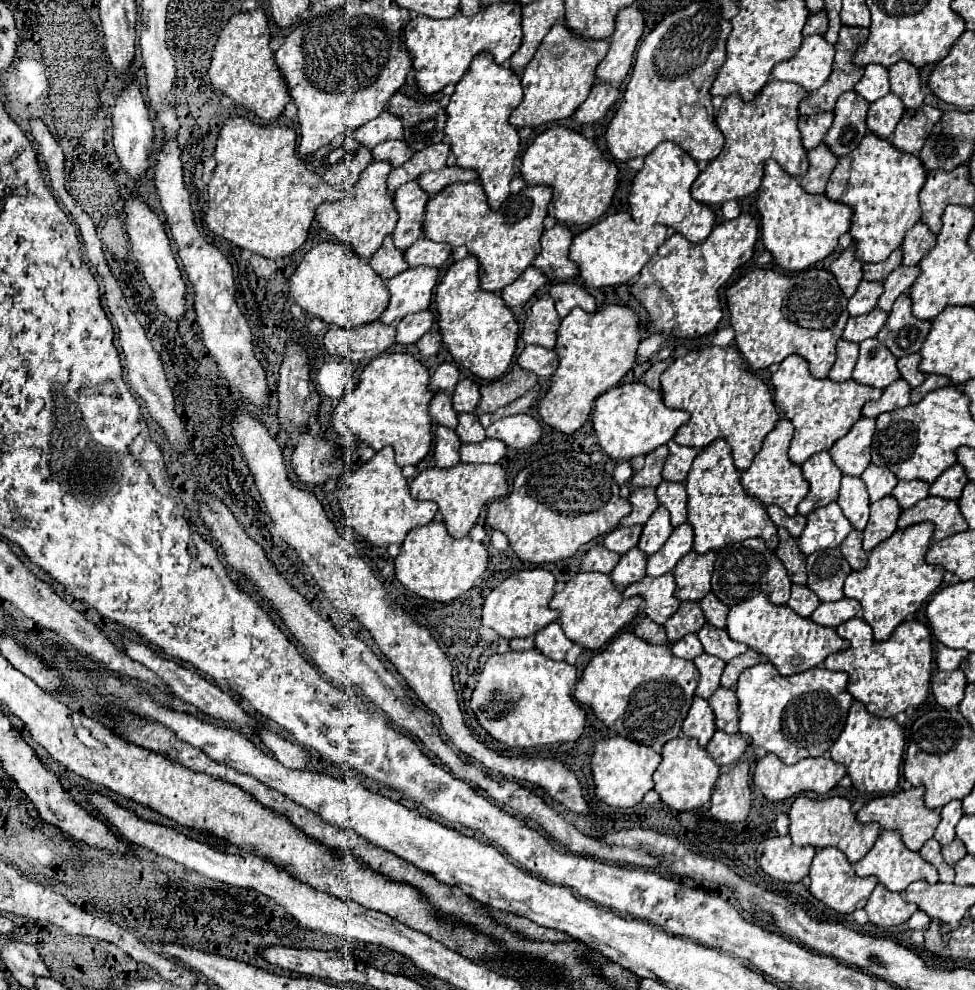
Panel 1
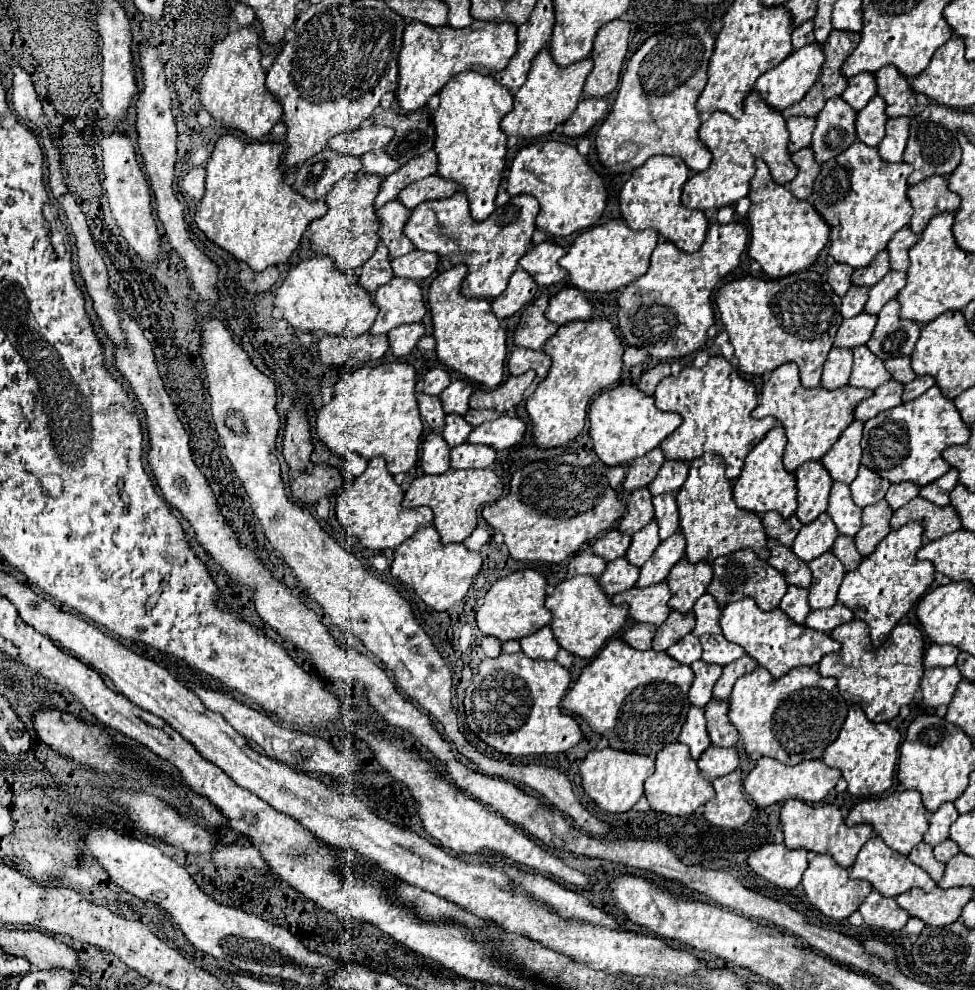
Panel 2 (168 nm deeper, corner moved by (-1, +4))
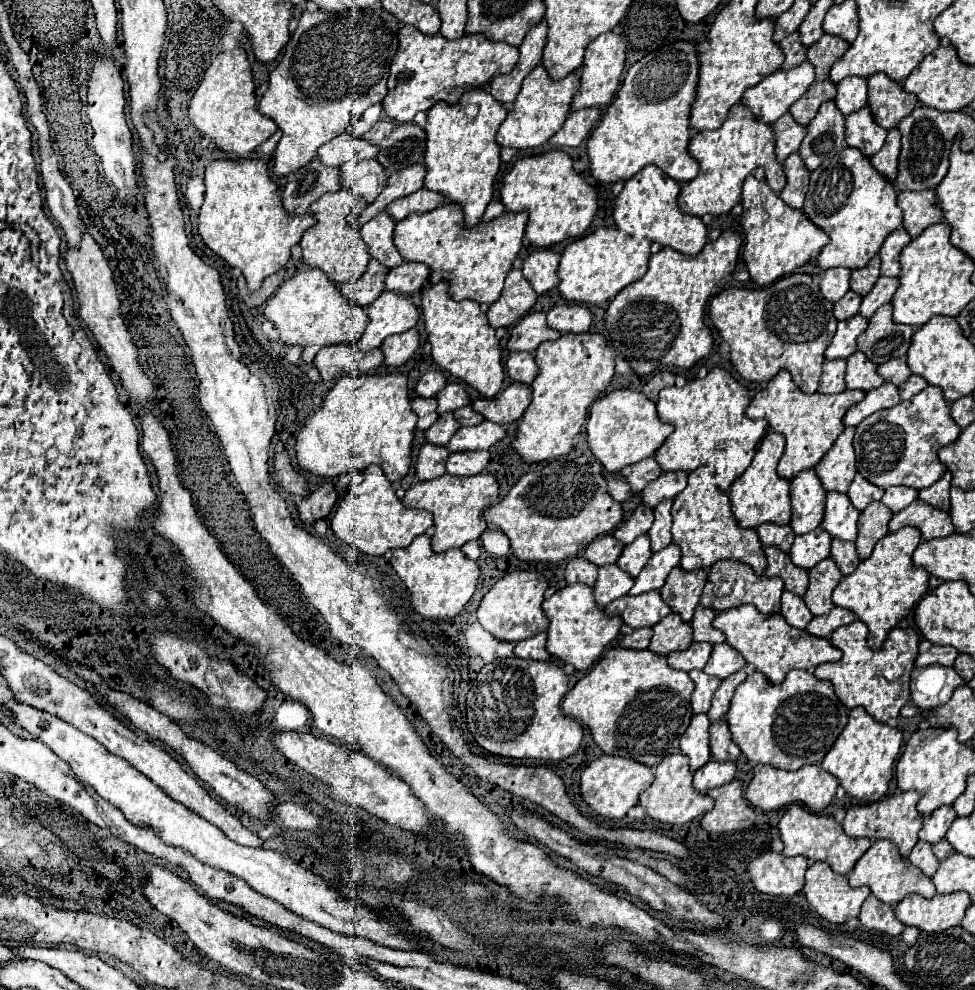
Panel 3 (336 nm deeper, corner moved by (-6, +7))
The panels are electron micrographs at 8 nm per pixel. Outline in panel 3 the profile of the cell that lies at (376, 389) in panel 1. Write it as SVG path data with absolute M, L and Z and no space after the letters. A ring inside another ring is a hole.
M403 374L343 376L295 436L295 466L329 480L347 472L363 472L367 466L377 464L389 482L401 480L411 466L415 424L417 414L411 410Z

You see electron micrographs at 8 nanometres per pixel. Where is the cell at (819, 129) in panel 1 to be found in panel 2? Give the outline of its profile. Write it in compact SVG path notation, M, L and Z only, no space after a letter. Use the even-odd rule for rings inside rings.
M790 117L788 131L790 131L790 153L810 147L810 135L814 133L816 117Z

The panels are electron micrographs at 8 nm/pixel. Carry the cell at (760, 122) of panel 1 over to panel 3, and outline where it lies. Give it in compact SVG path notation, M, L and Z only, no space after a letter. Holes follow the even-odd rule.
M741 102L731 106L721 128L695 134L689 142L689 154L699 162L699 174L695 176L695 180L681 188L677 206L683 214L701 218L705 214L719 216L729 212L741 200L743 180L749 176L751 170L759 166L765 170L765 182L769 184L769 188L773 192L783 190L785 174L783 166L775 160L775 132L769 124L761 124L759 120L755 120Z

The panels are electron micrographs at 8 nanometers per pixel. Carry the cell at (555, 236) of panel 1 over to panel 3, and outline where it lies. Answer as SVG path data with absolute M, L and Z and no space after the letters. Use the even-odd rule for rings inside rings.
M535 250L523 262L521 272L537 294L545 294L545 292L557 288L557 284L559 284L557 268L559 268L559 254L557 252Z

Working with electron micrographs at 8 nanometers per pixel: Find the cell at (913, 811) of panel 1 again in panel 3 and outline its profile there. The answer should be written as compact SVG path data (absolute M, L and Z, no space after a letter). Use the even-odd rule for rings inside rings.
M909 790L909 792L901 792L895 796L887 796L879 802L871 802L871 804L859 804L859 806L851 806L845 814L845 820L841 822L843 830L847 832L847 836L853 838L869 838L869 840L891 840L897 844L901 856L909 856L909 852L913 850L913 846L917 844L917 832L923 826L923 816L917 812L915 808L917 804L917 792Z

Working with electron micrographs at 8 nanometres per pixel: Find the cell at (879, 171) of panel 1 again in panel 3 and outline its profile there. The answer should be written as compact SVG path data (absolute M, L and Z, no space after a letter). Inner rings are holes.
M845 148L811 172L809 190L801 210L831 238L817 256L817 264L823 270L837 266L845 266L849 270L863 268L879 252L883 240L897 230L903 220L903 212L897 206L895 186L885 180L885 176L871 166L869 158L863 158L855 148Z

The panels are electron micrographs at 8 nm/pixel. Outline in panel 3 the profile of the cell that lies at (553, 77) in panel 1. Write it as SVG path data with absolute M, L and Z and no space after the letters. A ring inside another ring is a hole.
M539 64L523 80L521 92L517 94L515 102L507 106L507 118L501 124L501 128L495 136L495 142L501 148L515 148L519 152L533 150L533 148L545 144L563 126L565 118L569 116L569 104L577 92L577 88L579 88L577 74L569 74L563 80L553 82L547 76L545 68Z

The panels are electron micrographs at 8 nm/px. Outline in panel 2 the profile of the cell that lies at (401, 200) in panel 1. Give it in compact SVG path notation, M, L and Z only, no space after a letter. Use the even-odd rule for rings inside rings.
M398 199L386 203L382 209L378 209L378 219L382 221L380 229L380 239L388 247L390 257L400 257L410 251L414 251L414 243L410 243L404 235L404 225L408 221L412 211L406 211Z

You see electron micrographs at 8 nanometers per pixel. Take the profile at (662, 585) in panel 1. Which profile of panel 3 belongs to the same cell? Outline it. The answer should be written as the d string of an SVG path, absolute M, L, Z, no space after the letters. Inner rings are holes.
M645 592L643 596L623 596L613 600L603 610L607 616L619 616L631 628L651 628L655 622L671 614L671 608L661 600L659 592Z

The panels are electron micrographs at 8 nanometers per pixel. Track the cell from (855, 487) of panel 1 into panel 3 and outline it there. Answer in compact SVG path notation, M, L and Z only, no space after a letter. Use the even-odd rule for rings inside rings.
M827 492L825 514L821 522L823 530L827 530L833 538L839 538L839 540L855 540L857 518L859 518L859 510L853 508L847 494Z

